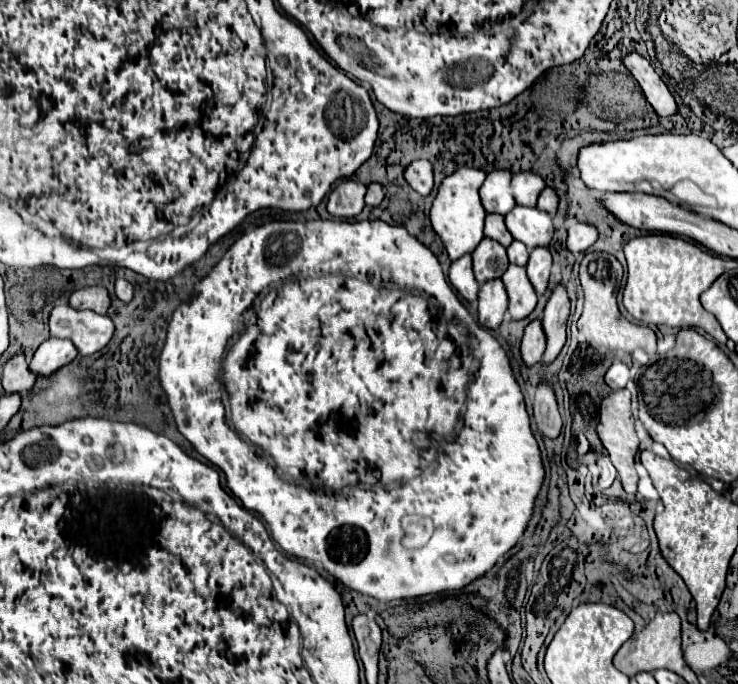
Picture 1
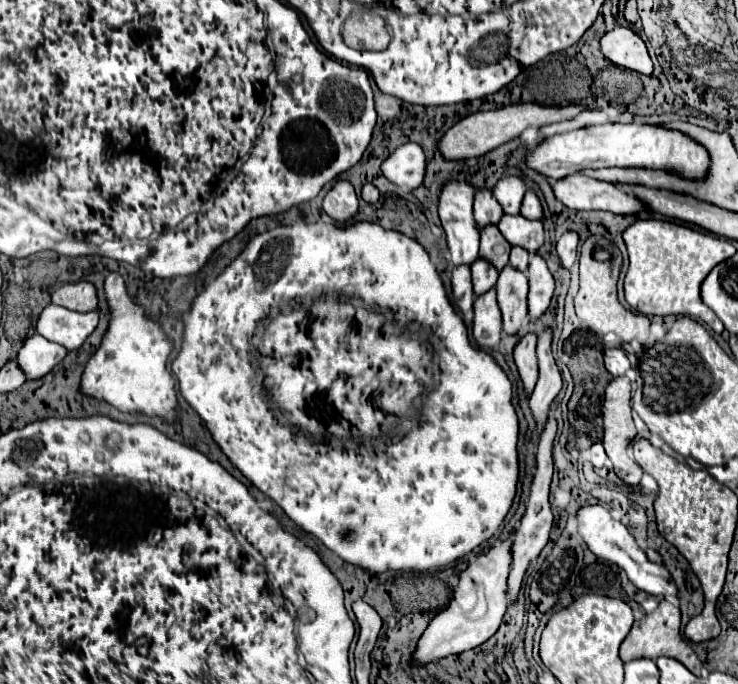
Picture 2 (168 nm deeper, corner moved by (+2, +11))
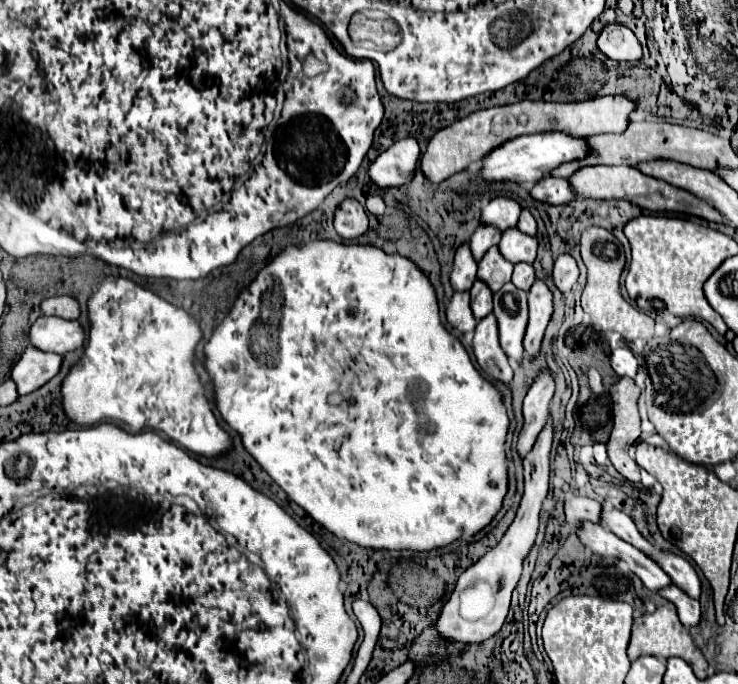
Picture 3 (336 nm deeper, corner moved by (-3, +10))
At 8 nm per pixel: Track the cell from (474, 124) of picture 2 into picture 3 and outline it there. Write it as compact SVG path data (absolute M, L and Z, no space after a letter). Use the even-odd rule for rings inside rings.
M597 97L579 103L547 103L547 101L519 101L513 105L491 107L475 111L465 119L455 121L453 125L437 131L427 145L425 155L421 157L421 169L431 183L441 183L447 177L467 169L471 163L481 161L487 151L493 151L497 145L515 139L519 135L543 133L543 131L567 131L575 137L589 137L597 133L621 133L627 127L627 115L635 105L621 97Z

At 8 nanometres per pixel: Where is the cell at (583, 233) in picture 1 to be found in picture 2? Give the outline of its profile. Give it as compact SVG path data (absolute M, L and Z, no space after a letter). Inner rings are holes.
M566 232L558 238L556 242L556 252L558 252L558 258L562 262L562 266L566 270L572 268L574 264L574 258L576 258L576 244L578 244L578 234L576 232Z

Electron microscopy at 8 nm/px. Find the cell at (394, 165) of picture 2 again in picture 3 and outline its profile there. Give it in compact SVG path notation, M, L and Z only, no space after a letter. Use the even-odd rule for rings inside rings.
M401 139L371 163L369 175L379 187L401 187L415 177L419 157L421 151L417 139Z

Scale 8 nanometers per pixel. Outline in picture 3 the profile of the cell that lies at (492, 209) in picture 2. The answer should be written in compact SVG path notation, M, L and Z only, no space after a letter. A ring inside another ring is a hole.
M479 225L475 229L475 233L471 235L471 253L473 257L479 261L483 257L483 253L487 253L489 247L497 245L497 241L501 239L501 231L495 229L495 225Z

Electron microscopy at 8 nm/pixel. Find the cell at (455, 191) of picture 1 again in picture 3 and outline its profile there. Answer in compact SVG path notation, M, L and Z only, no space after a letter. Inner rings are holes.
M463 243L455 253L451 285L455 291L467 291L467 289L471 289L475 277L477 277L477 261L469 249L469 243Z

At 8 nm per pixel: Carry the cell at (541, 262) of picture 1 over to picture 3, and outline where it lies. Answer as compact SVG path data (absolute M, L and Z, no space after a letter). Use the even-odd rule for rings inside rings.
M537 279L529 289L529 325L525 333L525 351L535 357L541 347L545 327L553 315L553 291L543 279Z

